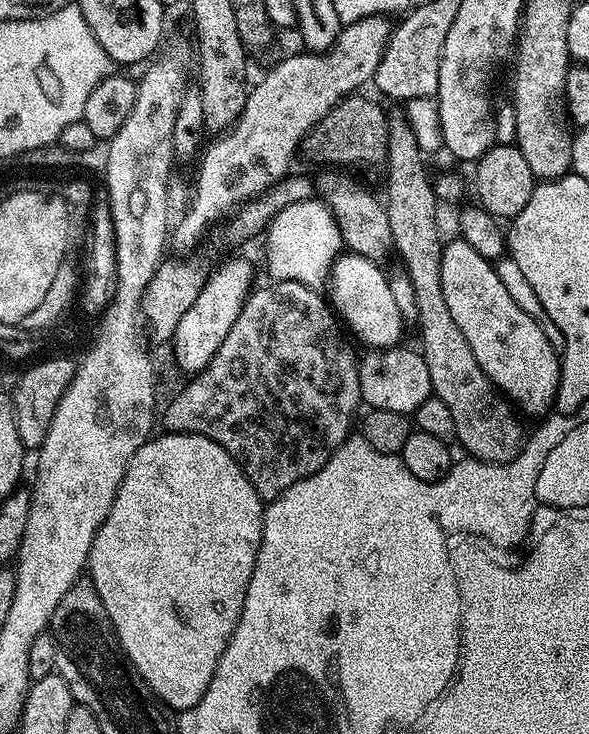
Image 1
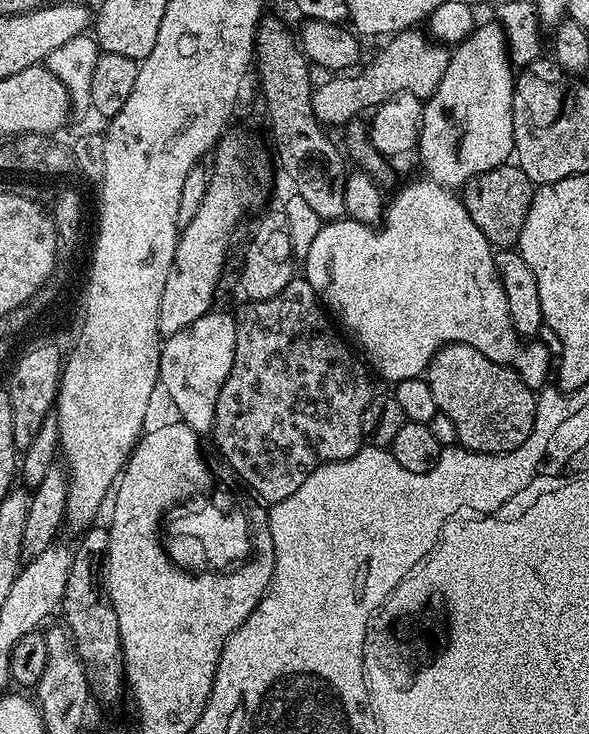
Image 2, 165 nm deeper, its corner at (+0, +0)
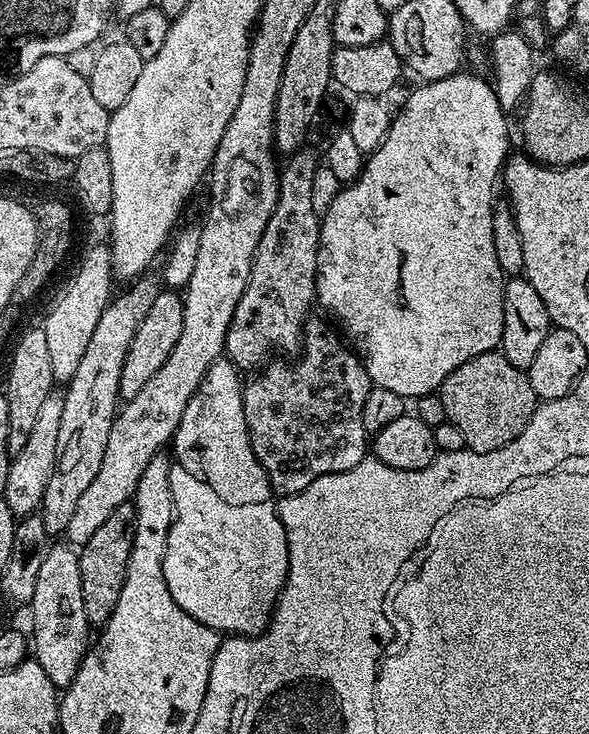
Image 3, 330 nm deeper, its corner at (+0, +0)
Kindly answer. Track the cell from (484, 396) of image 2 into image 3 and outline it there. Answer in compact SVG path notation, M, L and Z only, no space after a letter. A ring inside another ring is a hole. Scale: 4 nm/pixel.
M499 350L478 354L462 362L458 370L441 382L438 395L442 406L446 406L447 423L458 426L458 430L462 430L465 449L478 454L514 442L514 438L522 434L526 422L530 422L538 403L527 371L506 362Z

